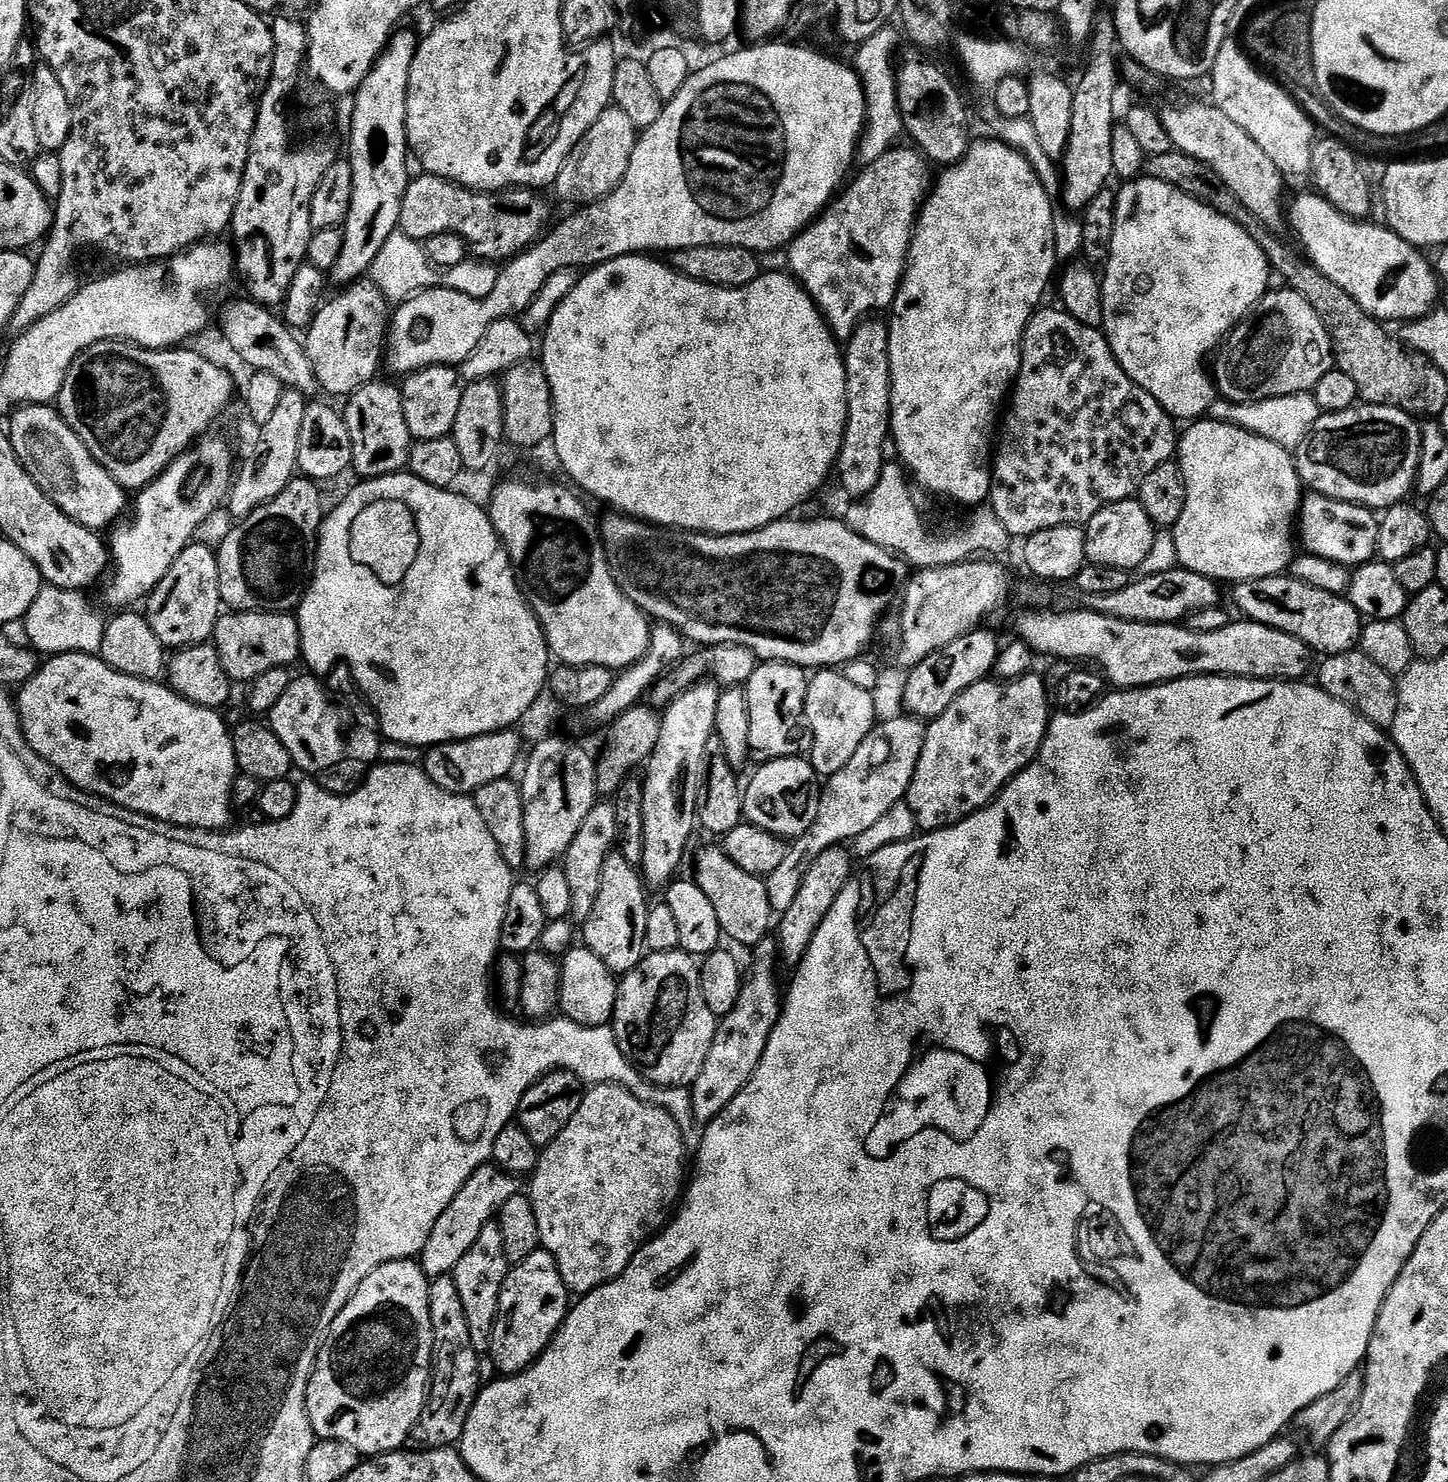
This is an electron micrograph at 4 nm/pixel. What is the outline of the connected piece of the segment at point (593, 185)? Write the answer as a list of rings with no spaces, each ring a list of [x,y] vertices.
[[[609,106],[606,111],[590,126],[590,130],[574,146],[574,150],[564,160],[558,174],[554,191],[572,206],[587,206],[609,196],[622,182],[630,166],[632,151],[638,139],[638,129],[630,117],[622,110]]]

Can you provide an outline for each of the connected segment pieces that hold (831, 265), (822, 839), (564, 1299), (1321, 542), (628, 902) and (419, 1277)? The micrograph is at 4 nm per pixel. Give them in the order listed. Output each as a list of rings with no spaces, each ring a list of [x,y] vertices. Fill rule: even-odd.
[[[907,147],[892,148],[874,163],[863,165],[859,169],[861,172],[856,177],[851,177],[852,185],[850,180],[828,207],[787,245],[787,267],[791,275],[799,280],[812,296],[812,301],[820,307],[820,313],[824,315],[824,320],[837,341],[848,341],[860,321],[879,313],[876,312],[879,308],[891,309],[896,300],[896,292],[900,289],[900,282],[904,279],[908,245],[912,242],[918,213],[930,191],[929,161],[915,147]]]
[[[905,717],[892,718],[886,722],[877,723],[870,735],[863,740],[862,746],[855,751],[854,758],[838,774],[829,777],[825,781],[820,795],[818,815],[813,825],[810,826],[810,830],[793,841],[786,858],[782,860],[782,865],[778,866],[766,878],[767,896],[770,898],[773,913],[783,914],[790,908],[791,903],[797,897],[798,890],[801,889],[802,879],[804,879],[807,870],[813,864],[815,858],[818,858],[819,854],[830,848],[847,843],[848,841],[846,840],[852,840],[872,828],[874,830],[879,825],[882,817],[895,809],[907,797],[914,770],[917,768],[917,763],[921,758],[927,727],[917,717]]]
[[[537,1250],[509,1271],[504,1296],[512,1296],[512,1301],[507,1301],[490,1333],[492,1356],[504,1376],[515,1376],[532,1367],[556,1337],[570,1311],[570,1293],[555,1258]]]
[[[1308,494],[1303,497],[1298,513],[1298,540],[1304,543],[1303,551],[1309,556],[1330,558],[1330,562],[1338,562],[1346,565],[1349,570],[1355,570],[1377,555],[1379,533],[1378,516],[1371,508],[1343,504],[1328,496]]]
[[[614,850],[602,866],[602,886],[598,886],[598,898],[594,898],[594,910],[590,918],[583,921],[583,947],[589,948],[613,974],[632,972],[644,961],[648,943],[646,942],[646,922],[650,899],[644,893],[646,881],[637,865],[626,862],[619,850]]]
[[[415,1259],[395,1260],[389,1264],[378,1266],[368,1277],[358,1286],[358,1290],[346,1302],[346,1306],[334,1318],[332,1329],[328,1332],[328,1338],[324,1342],[323,1348],[320,1349],[320,1359],[316,1361],[316,1369],[312,1375],[307,1377],[308,1381],[308,1417],[312,1423],[312,1429],[316,1431],[320,1440],[333,1440],[342,1442],[350,1446],[354,1451],[359,1452],[361,1457],[375,1458],[384,1456],[387,1452],[398,1452],[405,1447],[408,1435],[417,1431],[421,1423],[424,1409],[428,1403],[428,1393],[434,1375],[434,1353],[438,1348],[436,1331],[432,1328],[430,1320],[430,1292],[432,1285],[430,1277],[426,1275],[423,1268]]]

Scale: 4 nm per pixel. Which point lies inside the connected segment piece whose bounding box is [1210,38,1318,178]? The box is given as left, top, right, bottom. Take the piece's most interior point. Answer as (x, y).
(1243, 92)

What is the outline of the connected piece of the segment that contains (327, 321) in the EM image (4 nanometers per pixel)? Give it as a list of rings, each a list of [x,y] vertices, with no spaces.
[[[371,279],[349,284],[332,301],[321,303],[316,317],[306,329],[303,346],[321,389],[332,396],[347,398],[364,384],[377,379],[376,371],[386,356],[386,337],[390,327],[390,305]]]

